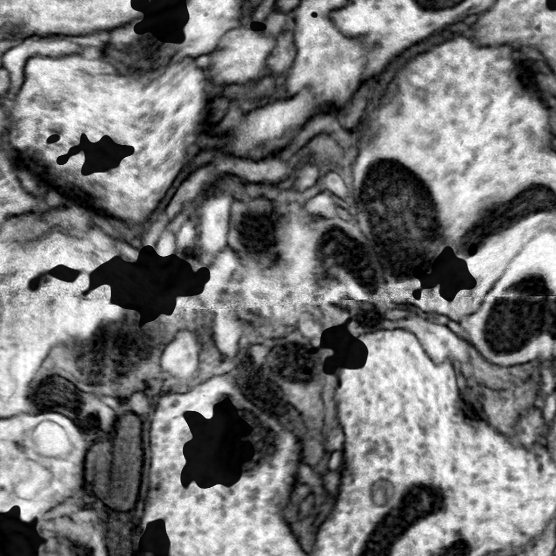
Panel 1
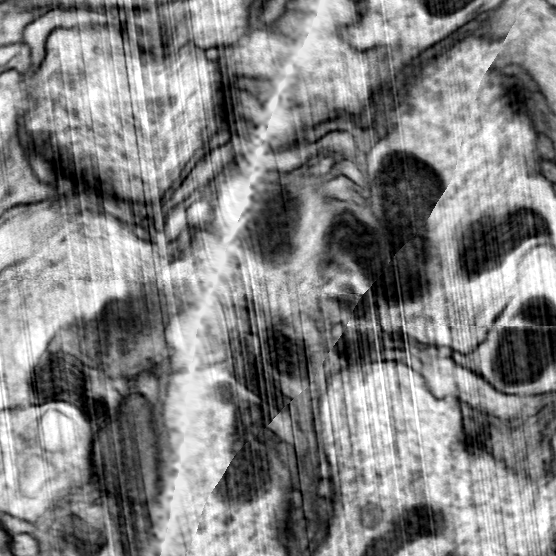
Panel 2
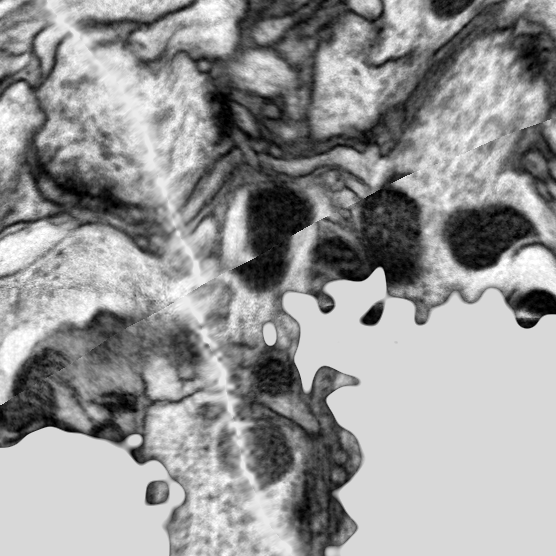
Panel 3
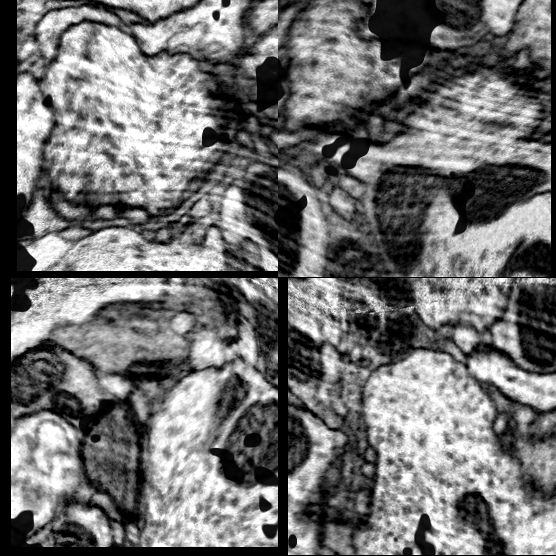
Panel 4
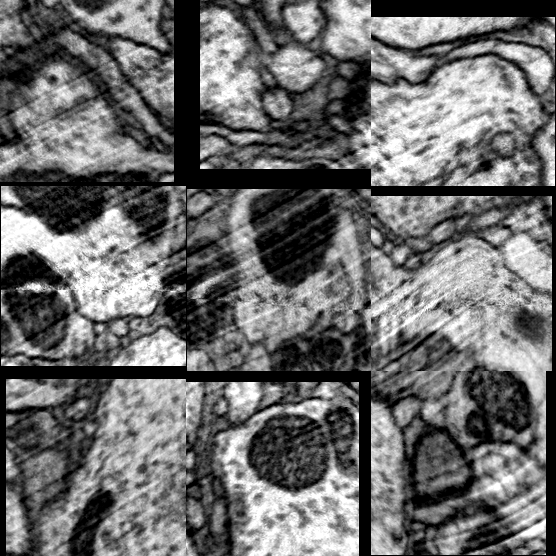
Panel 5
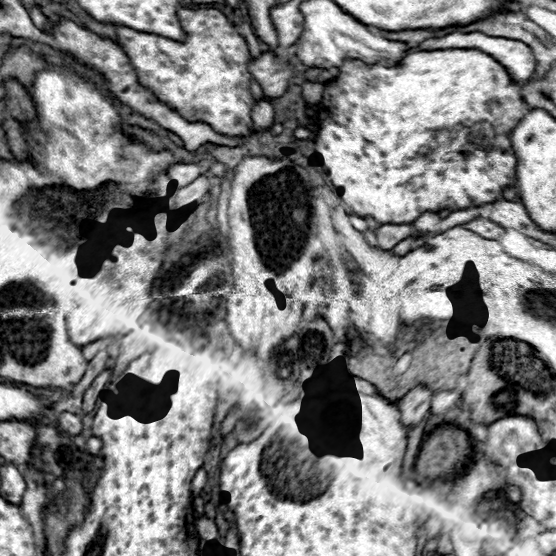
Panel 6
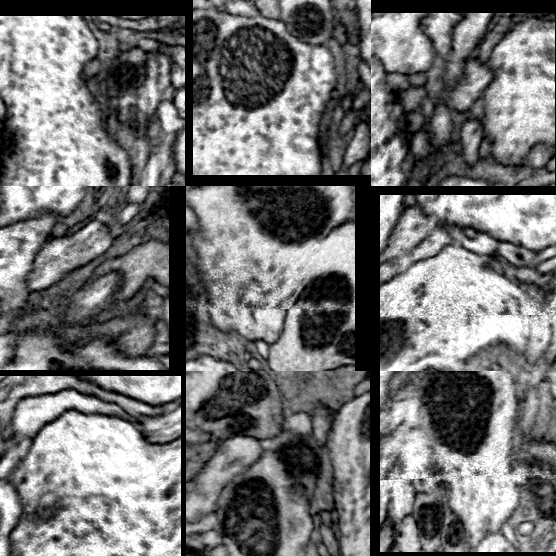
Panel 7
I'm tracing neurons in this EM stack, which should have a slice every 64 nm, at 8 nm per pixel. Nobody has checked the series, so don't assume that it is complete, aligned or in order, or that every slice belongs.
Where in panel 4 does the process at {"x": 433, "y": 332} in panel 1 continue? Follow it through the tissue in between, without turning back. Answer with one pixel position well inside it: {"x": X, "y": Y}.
{"x": 541, "y": 393}

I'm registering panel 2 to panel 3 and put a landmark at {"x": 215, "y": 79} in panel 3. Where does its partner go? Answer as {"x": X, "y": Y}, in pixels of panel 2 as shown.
{"x": 224, "y": 67}

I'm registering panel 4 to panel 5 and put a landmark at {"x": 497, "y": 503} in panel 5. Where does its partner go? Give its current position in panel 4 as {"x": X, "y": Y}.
{"x": 62, "y": 480}

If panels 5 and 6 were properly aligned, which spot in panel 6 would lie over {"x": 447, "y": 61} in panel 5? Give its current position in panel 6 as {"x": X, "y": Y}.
{"x": 427, "y": 51}

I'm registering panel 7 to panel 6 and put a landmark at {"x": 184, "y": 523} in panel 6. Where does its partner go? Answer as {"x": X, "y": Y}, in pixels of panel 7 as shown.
{"x": 6, "y": 136}

